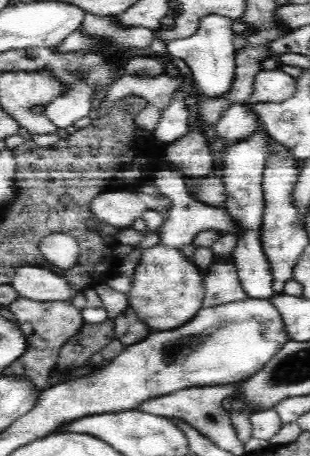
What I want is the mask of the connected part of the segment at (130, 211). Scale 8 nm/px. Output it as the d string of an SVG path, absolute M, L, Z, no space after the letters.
M135 189L109 190L98 194L91 202L92 215L103 224L111 224L118 228L128 228L141 218L146 210L155 210L163 216L172 207L171 198L166 194L151 196Z

